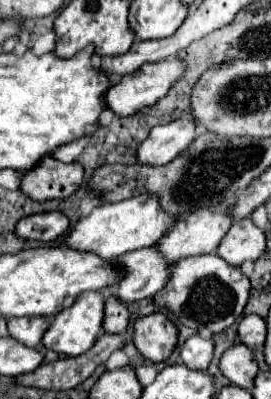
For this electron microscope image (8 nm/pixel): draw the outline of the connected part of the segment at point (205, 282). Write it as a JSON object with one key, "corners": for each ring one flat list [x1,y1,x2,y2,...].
{"corners":[[203,254,175,262,171,266,171,278,167,286,157,296,153,296,153,300,159,306,169,308,179,324,185,324,193,330,217,334,229,328,241,316,249,298,249,290,251,282,239,266,227,264,217,254]]}

